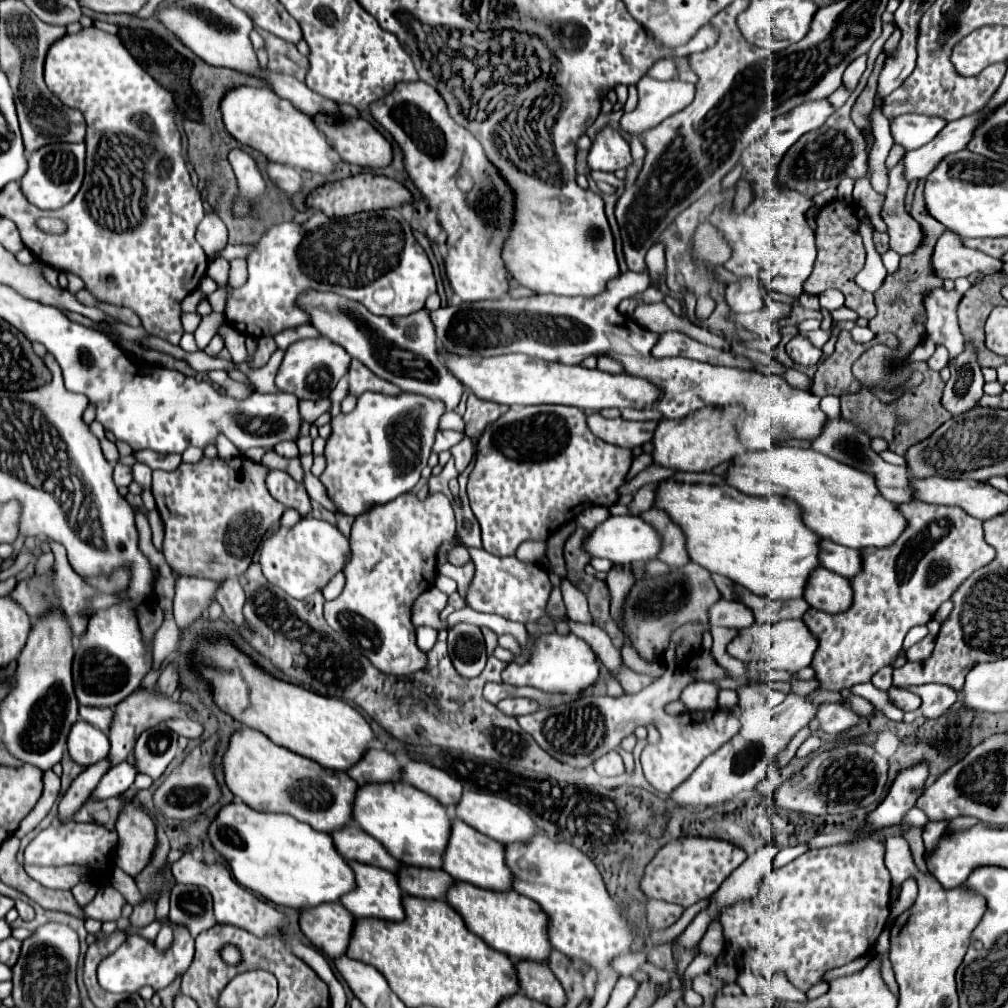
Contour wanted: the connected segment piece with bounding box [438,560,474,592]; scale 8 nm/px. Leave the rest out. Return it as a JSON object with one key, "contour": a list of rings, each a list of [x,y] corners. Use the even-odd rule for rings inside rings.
{"contour":[[[470,560],[464,566],[452,566],[450,562],[446,562],[446,564],[442,564],[438,568],[438,572],[448,576],[448,578],[452,578],[452,580],[456,580],[458,582],[458,592],[462,592],[470,584],[470,578],[474,576],[474,562]]]}

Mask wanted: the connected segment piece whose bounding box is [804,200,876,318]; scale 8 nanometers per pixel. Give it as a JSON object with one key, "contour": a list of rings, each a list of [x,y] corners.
{"contour":[[[836,200],[828,206],[824,206],[816,218],[816,246],[818,246],[818,258],[814,264],[814,270],[810,278],[804,284],[806,294],[820,294],[828,288],[836,288],[846,296],[846,306],[856,310],[864,318],[874,318],[876,306],[874,306],[874,296],[866,290],[862,290],[854,278],[856,274],[864,268],[866,260],[866,250],[862,246],[862,238],[854,234],[854,226],[858,224],[854,216],[854,208]]]}

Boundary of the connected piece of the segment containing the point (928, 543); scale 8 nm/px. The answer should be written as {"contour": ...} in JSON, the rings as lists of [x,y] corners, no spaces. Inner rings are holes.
{"contour":[[[912,500],[912,502],[904,502],[904,504],[896,504],[896,506],[898,506],[898,510],[904,514],[904,518],[906,518],[906,528],[904,528],[904,532],[898,536],[898,540],[896,540],[894,544],[886,546],[886,548],[874,548],[874,546],[870,546],[870,548],[862,548],[862,550],[860,550],[860,554],[862,554],[860,572],[858,572],[854,578],[850,578],[852,592],[854,592],[854,600],[852,600],[850,608],[844,610],[844,612],[840,612],[840,614],[826,614],[826,612],[820,612],[820,610],[808,610],[808,612],[804,614],[806,626],[808,626],[810,630],[814,630],[816,638],[818,638],[818,642],[820,642],[820,644],[818,644],[818,650],[816,650],[816,654],[814,654],[812,668],[816,670],[816,678],[822,682],[822,688],[824,688],[824,690],[836,690],[836,692],[840,692],[840,690],[846,690],[846,688],[850,688],[850,686],[854,686],[854,684],[870,682],[870,678],[872,678],[880,668],[892,666],[894,660],[896,660],[896,656],[898,656],[898,652],[902,650],[902,642],[904,642],[904,636],[908,634],[908,630],[914,628],[914,626],[918,626],[918,624],[930,622],[930,618],[932,618],[934,612],[940,608],[940,604],[946,602],[946,600],[950,598],[950,594],[956,590],[956,586],[960,586],[960,584],[968,578],[970,572],[974,572],[974,570],[978,570],[978,568],[982,568],[982,566],[986,566],[988,562],[994,560],[994,548],[986,544],[984,534],[982,534],[982,520],[972,518],[972,516],[966,514],[962,508],[958,508],[958,506],[930,506],[930,504],[914,502],[914,500]]]}

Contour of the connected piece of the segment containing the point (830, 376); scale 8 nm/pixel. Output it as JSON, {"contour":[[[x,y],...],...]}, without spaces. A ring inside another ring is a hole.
{"contour":[[[842,330],[840,338],[836,342],[834,354],[828,356],[824,362],[818,364],[818,370],[812,380],[812,394],[816,396],[826,396],[826,394],[848,394],[848,392],[858,392],[862,384],[854,378],[852,374],[852,364],[862,356],[866,350],[854,350],[852,348],[870,348],[874,344],[886,344],[890,348],[898,348],[898,340],[894,334],[880,334],[868,344],[856,344],[850,336],[850,332]]]}

